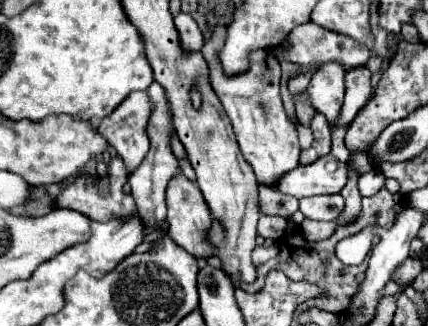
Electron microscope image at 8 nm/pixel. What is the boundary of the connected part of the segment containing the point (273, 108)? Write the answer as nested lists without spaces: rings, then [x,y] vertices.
[[[218,26],[214,30],[214,36],[204,42],[202,54],[210,68],[210,82],[220,98],[232,126],[234,134],[238,138],[238,146],[242,150],[244,160],[252,166],[258,184],[264,186],[276,186],[276,182],[290,170],[298,166],[300,158],[300,144],[296,136],[294,124],[288,120],[282,98],[280,98],[280,62],[272,54],[272,50],[256,50],[250,54],[250,70],[240,76],[224,76],[220,62],[218,62],[218,50],[224,46],[226,28]]]

